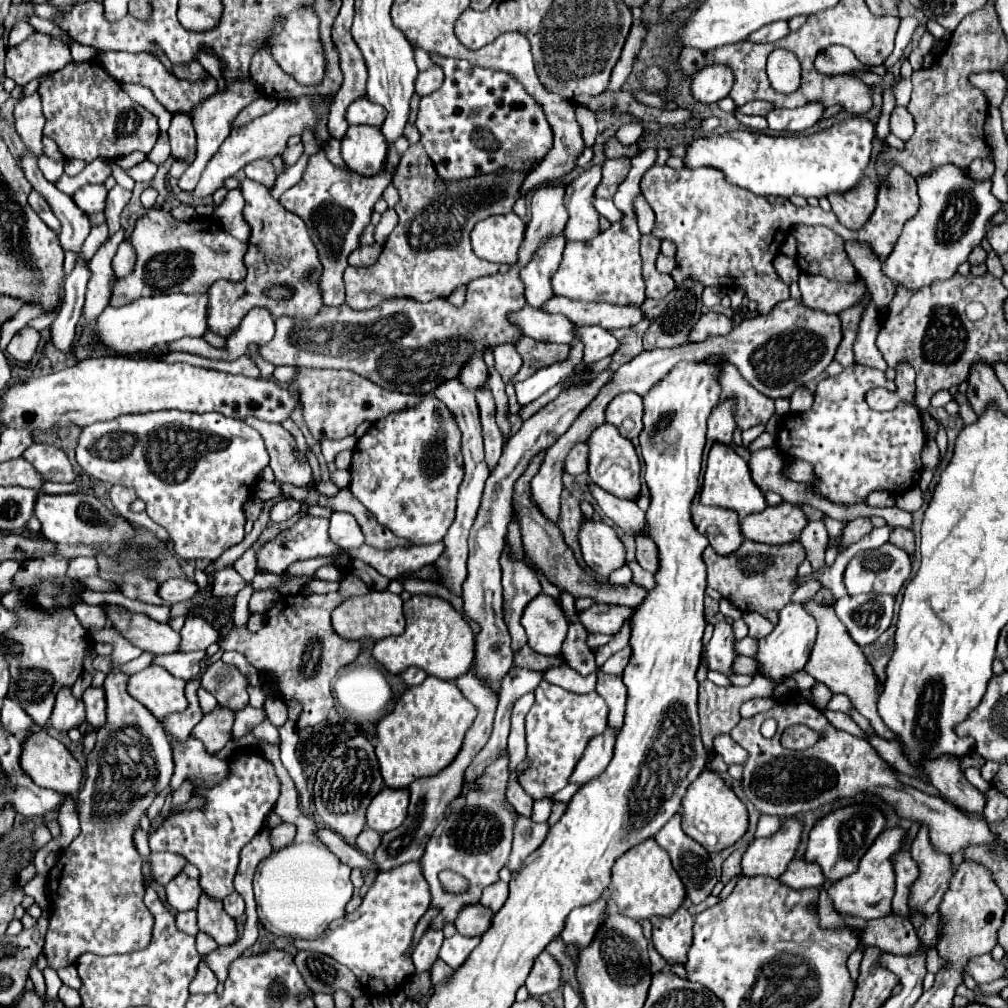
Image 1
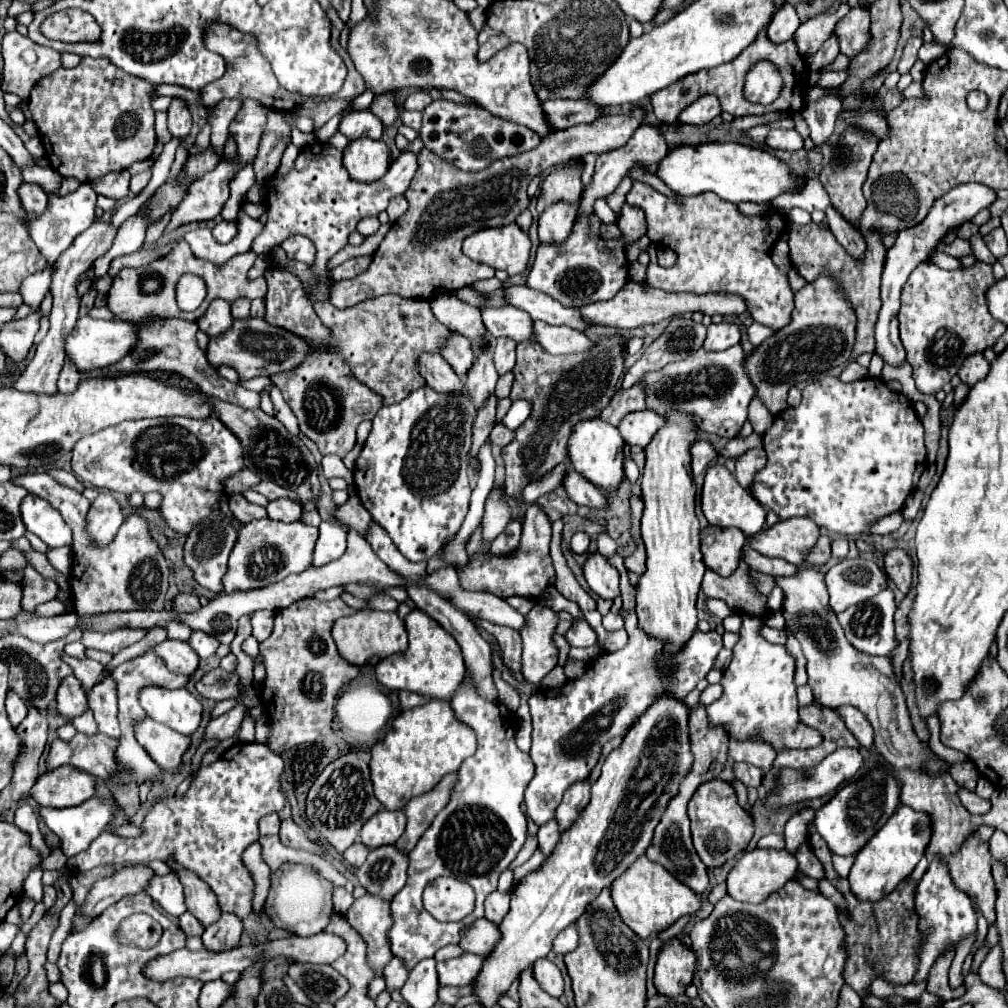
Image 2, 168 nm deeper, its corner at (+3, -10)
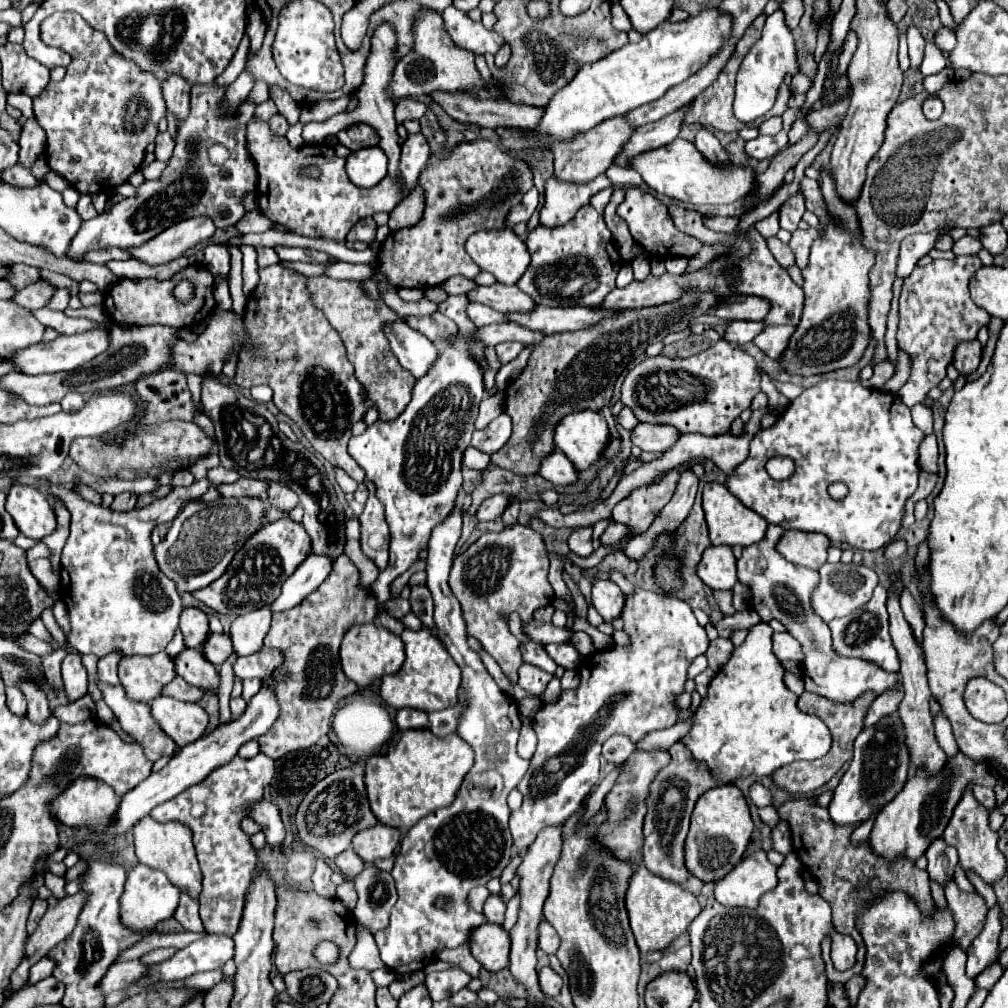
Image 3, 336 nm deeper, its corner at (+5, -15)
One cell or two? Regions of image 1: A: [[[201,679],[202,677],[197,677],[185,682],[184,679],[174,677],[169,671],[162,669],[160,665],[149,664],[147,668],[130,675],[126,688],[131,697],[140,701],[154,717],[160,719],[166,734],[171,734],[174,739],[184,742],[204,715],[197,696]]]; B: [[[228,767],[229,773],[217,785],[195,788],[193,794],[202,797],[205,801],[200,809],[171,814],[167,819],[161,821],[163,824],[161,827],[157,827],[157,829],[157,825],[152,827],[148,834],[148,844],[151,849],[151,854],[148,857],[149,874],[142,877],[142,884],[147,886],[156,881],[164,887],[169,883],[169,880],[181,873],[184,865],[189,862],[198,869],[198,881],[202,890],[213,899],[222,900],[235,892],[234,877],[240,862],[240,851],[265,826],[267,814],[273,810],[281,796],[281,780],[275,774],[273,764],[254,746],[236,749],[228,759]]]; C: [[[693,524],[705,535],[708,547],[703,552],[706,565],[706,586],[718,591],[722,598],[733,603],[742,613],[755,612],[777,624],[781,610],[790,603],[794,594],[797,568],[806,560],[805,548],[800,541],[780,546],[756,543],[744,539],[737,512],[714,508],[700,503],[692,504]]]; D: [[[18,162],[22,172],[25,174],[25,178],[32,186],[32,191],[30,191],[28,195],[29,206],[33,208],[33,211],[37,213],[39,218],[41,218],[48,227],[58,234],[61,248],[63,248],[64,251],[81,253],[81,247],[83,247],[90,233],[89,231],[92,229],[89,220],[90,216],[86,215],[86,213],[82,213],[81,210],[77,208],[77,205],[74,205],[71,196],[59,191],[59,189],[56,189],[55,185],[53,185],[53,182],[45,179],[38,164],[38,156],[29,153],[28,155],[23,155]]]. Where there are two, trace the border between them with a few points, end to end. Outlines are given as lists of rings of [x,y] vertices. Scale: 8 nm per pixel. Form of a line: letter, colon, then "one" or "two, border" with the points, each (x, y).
A: two, border (186, 682), (184, 694), (187, 697), (187, 707), (179, 712), (172, 712), (160, 720)
B: two, border (151, 852), (175, 852), (188, 861)
C: two, border (744, 539), (735, 550), (725, 555), (719, 554), (711, 546), (708, 546)
D: two, border (32, 190), (35, 189), (44, 198), (55, 215), (60, 224), (58, 234)

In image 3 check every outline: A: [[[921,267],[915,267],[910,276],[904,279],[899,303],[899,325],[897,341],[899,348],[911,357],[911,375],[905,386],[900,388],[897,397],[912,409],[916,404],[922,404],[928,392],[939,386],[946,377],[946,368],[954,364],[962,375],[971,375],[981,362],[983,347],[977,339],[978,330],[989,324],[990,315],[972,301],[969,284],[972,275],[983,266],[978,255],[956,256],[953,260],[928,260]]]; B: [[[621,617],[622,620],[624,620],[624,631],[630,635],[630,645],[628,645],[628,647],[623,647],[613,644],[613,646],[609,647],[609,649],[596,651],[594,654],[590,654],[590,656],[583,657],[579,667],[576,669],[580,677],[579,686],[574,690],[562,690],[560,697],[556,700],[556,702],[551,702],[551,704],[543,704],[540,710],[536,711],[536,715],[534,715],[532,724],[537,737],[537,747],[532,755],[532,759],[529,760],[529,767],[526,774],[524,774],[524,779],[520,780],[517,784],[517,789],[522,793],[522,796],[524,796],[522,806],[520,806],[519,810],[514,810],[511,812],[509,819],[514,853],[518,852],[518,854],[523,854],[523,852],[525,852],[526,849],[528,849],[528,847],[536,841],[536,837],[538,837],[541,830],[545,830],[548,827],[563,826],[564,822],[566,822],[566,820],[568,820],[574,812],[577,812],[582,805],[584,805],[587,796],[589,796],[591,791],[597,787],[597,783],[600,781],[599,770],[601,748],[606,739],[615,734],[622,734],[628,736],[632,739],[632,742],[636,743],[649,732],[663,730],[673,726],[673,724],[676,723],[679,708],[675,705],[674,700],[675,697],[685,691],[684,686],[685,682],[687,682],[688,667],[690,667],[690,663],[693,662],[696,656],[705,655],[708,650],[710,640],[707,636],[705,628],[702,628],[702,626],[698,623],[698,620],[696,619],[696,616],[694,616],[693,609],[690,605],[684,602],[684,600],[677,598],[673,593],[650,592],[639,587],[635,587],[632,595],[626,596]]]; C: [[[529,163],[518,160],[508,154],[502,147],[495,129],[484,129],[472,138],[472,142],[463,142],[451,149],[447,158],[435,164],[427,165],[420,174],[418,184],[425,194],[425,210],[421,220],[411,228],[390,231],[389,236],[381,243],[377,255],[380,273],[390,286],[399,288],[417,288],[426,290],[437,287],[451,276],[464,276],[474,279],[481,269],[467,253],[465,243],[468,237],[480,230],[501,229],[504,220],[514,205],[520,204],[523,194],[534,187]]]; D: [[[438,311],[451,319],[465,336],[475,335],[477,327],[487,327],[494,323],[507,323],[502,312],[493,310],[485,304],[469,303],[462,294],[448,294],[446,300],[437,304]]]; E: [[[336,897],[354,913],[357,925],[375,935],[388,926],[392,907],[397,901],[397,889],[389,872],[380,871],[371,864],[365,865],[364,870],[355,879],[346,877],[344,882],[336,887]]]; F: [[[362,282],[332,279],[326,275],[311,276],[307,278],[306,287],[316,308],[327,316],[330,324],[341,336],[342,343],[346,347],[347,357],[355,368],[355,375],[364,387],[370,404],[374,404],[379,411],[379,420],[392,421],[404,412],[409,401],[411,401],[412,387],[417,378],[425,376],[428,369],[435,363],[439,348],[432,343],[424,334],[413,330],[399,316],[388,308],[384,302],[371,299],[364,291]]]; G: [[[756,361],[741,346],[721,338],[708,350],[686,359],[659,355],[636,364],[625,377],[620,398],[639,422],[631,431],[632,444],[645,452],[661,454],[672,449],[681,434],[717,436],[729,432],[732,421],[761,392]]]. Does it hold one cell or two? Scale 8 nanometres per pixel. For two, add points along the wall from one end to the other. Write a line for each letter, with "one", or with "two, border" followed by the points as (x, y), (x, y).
A: two, border (976, 339), (961, 341), (954, 348), (951, 363)
B: one
C: one
D: two, border (468, 302), (466, 315), (476, 327)
E: two, border (353, 879), (357, 901), (352, 911)
F: two, border (398, 319), (392, 320), (382, 328), (384, 337), (397, 361), (416, 378)
G: two, border (639, 423), (671, 424), (681, 433)

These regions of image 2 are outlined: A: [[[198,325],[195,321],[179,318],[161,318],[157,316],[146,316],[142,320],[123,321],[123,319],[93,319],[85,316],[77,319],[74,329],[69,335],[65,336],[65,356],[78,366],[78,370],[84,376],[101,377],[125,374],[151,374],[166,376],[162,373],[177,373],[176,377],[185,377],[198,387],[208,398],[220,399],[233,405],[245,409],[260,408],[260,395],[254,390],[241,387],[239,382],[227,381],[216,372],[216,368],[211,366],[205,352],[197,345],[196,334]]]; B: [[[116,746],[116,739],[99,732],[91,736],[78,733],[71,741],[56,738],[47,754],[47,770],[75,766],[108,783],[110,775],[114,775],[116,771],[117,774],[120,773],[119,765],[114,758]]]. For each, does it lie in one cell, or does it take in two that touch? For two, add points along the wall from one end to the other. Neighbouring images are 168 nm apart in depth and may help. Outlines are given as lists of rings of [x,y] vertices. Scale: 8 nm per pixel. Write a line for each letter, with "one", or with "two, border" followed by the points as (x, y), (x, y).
A: two, border (161, 318), (149, 323), (140, 331), (138, 342), (120, 361), (82, 373)
B: one

